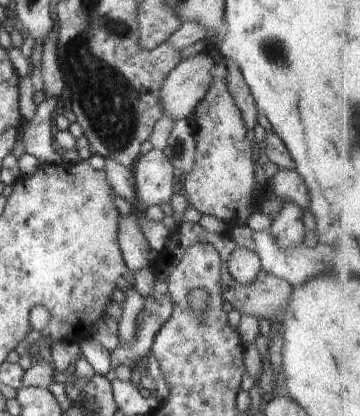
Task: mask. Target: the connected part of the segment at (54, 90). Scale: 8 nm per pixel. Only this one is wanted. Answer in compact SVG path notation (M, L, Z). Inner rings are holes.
M56 24L49 31L44 40L44 51L42 57L42 77L44 82L43 93L52 97L59 97L65 85L65 79L57 60L58 32Z

